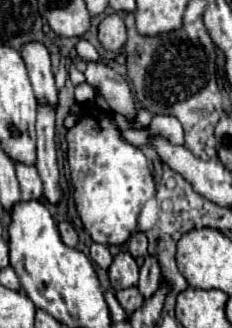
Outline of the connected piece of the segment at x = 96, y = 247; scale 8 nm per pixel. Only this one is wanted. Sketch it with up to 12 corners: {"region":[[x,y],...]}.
{"region":[[91,244],[91,260],[107,270],[113,256],[107,246]]}

